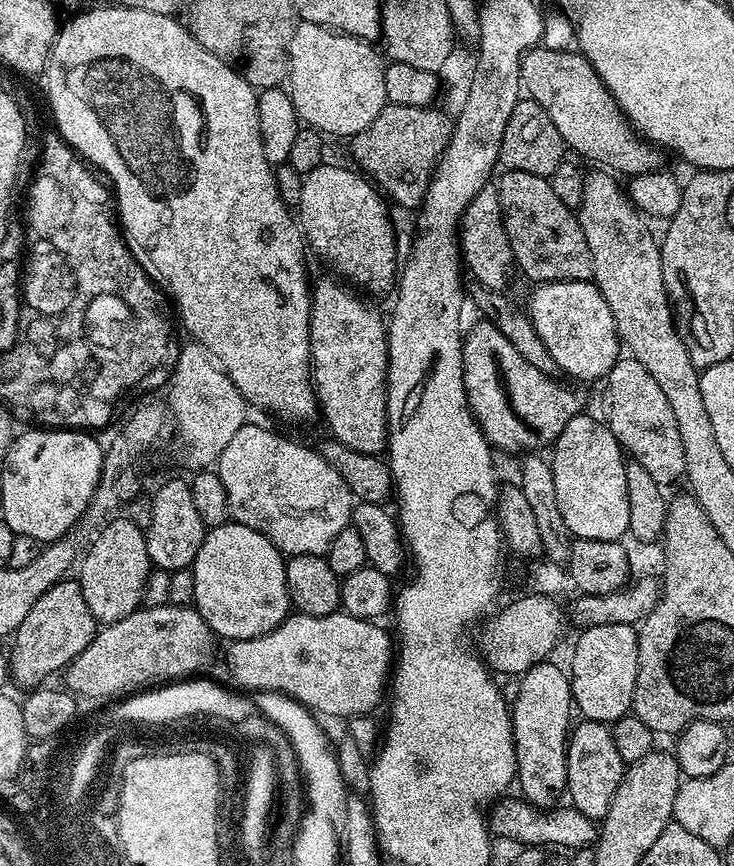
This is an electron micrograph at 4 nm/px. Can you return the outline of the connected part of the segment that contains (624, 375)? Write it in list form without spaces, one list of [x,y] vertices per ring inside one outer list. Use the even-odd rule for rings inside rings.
[[[621,358],[608,371],[606,383],[602,416],[620,447],[647,470],[654,482],[669,486],[676,479],[679,481],[686,470],[686,453],[682,450],[682,437],[678,434],[674,410],[670,410],[670,402],[666,394],[662,394],[658,382],[654,382],[654,377],[642,362]]]

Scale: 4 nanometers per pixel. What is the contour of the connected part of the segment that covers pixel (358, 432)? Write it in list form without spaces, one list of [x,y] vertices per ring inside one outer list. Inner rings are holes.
[[[339,279],[315,281],[311,289],[312,309],[310,310],[310,354],[312,355],[312,383],[316,389],[316,402],[322,413],[322,420],[328,423],[331,439],[345,444],[350,450],[358,450],[367,456],[380,456],[388,446],[388,333],[386,331],[385,317],[380,317],[376,308],[371,308],[364,300],[359,300]]]

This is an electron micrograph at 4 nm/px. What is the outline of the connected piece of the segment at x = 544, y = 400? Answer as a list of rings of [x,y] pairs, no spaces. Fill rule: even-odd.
[[[479,322],[472,329],[467,329],[463,337],[464,349],[462,350],[462,370],[464,371],[464,385],[466,386],[466,398],[470,410],[474,414],[476,423],[479,424],[482,434],[488,439],[493,449],[504,452],[520,452],[519,454],[532,454],[537,450],[547,449],[555,445],[558,434],[566,430],[566,422],[570,418],[581,415],[585,411],[584,396],[571,388],[571,383],[563,379],[542,374],[535,366],[530,366],[514,346],[491,322]]]

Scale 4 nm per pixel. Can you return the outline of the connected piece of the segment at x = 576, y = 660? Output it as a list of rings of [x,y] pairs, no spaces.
[[[611,624],[585,628],[579,633],[572,652],[572,698],[579,715],[609,726],[632,711],[634,682],[638,678],[636,628],[630,624]]]

